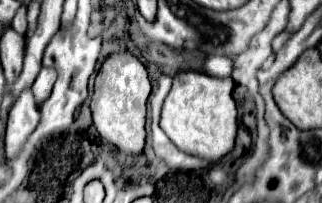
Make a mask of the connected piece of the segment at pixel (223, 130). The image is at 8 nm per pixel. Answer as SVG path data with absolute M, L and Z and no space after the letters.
M181 71L173 77L173 87L163 101L161 129L185 153L195 153L217 161L233 149L237 135L237 107L231 97L235 83L231 77L209 77L197 71Z

